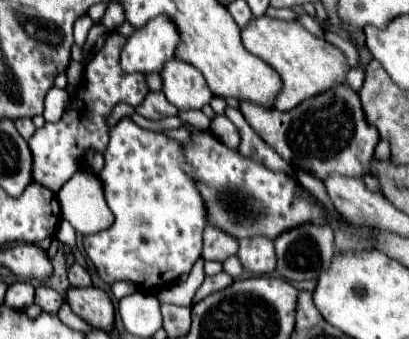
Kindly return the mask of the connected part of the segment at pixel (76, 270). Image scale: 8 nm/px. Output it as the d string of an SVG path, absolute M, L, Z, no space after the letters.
M74 262L68 270L68 278L70 278L70 284L72 286L90 286L90 274L78 264Z

